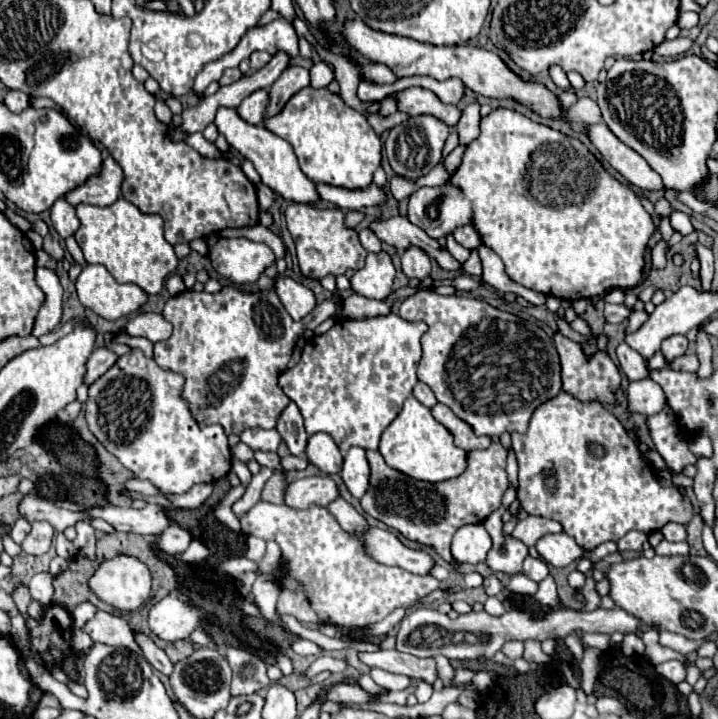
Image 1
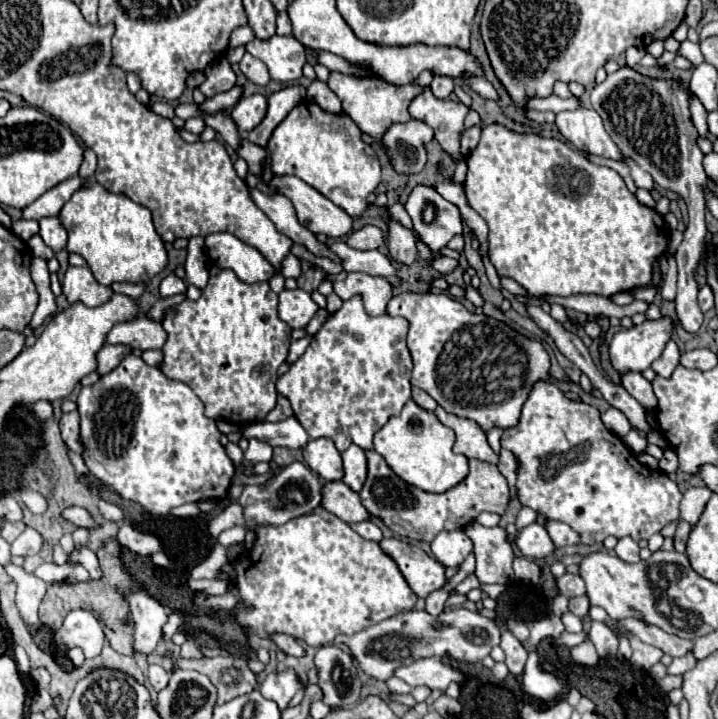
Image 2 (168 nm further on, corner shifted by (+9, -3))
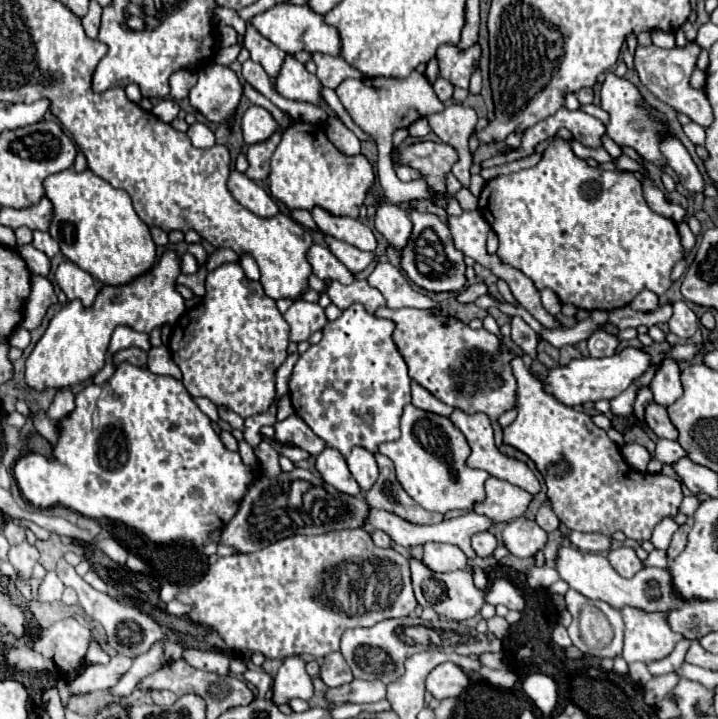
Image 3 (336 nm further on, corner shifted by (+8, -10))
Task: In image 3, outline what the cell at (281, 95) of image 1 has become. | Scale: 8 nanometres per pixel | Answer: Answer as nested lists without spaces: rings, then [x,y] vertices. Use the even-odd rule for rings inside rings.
[[[276,129],[276,133],[270,139],[262,141],[262,143],[254,143],[254,145],[248,147],[246,157],[248,157],[250,167],[248,167],[246,175],[252,181],[264,181],[268,177],[268,173],[270,173],[270,157],[272,157],[276,145],[280,143],[280,137],[282,137],[282,129]]]

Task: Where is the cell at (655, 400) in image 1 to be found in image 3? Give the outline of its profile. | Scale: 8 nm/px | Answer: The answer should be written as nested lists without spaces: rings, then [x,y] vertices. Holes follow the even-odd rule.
[[[624,443],[622,445],[622,455],[626,457],[626,461],[630,461],[632,469],[644,473],[646,471],[646,465],[650,463],[652,455],[648,453],[648,449],[644,449],[642,445],[636,445],[636,443]]]

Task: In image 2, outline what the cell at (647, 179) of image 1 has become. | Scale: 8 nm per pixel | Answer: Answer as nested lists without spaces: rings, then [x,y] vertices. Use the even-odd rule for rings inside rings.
[[[567,110],[567,112],[559,112],[555,118],[555,124],[559,128],[559,132],[581,152],[587,154],[597,154],[597,156],[605,156],[605,158],[613,158],[613,160],[621,160],[621,152],[617,148],[617,144],[609,138],[609,134],[605,132],[603,120],[595,110]]]

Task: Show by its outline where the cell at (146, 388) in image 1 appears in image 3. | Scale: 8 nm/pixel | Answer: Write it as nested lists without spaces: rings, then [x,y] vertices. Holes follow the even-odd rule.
[[[120,363],[116,373],[112,375],[112,379],[104,385],[104,387],[96,387],[96,385],[88,385],[84,387],[78,395],[76,395],[76,409],[74,413],[70,413],[62,423],[60,423],[60,439],[58,439],[58,445],[54,447],[52,455],[54,455],[54,461],[48,461],[46,457],[42,455],[36,455],[36,453],[28,453],[26,457],[18,459],[16,465],[14,465],[14,477],[18,481],[18,487],[24,495],[24,499],[28,499],[32,505],[36,507],[52,507],[52,505],[62,505],[62,507],[68,507],[68,509],[74,509],[86,517],[94,517],[94,519],[116,519],[116,521],[122,521],[126,523],[128,527],[132,529],[138,529],[142,531],[150,541],[156,541],[156,543],[170,543],[174,539],[186,539],[190,543],[194,543],[196,547],[202,547],[204,543],[208,543],[208,533],[210,529],[222,529],[232,517],[234,513],[238,511],[238,505],[246,493],[246,487],[252,479],[260,477],[258,471],[258,465],[256,467],[246,467],[240,459],[238,453],[234,451],[228,451],[224,447],[224,443],[220,441],[218,433],[212,429],[212,421],[208,415],[204,415],[198,405],[194,403],[194,399],[190,397],[190,393],[186,391],[186,387],[182,385],[182,381],[174,379],[174,377],[160,377],[160,375],[154,375],[150,373],[148,369],[140,369],[140,367],[134,367],[130,363]]]

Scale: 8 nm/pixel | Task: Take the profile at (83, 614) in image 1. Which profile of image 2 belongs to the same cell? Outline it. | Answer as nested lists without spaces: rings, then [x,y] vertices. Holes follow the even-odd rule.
[[[73,610],[55,632],[53,646],[81,648],[87,658],[95,658],[105,646],[101,622],[89,610]]]

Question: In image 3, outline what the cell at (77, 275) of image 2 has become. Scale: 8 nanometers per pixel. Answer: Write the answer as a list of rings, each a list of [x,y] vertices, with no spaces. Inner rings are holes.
[[[64,261],[58,271],[56,271],[56,283],[60,285],[60,289],[66,293],[68,301],[80,299],[84,303],[84,307],[92,307],[98,289],[94,287],[92,275],[82,271],[76,263],[72,261]]]

